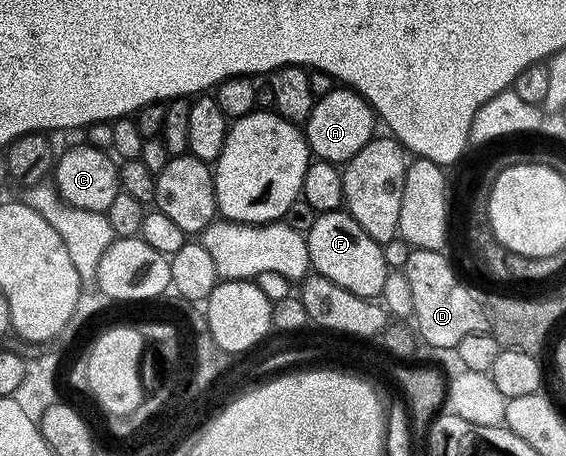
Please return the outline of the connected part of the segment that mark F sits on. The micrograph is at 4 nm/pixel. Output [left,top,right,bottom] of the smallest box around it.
[310,210,388,300]

